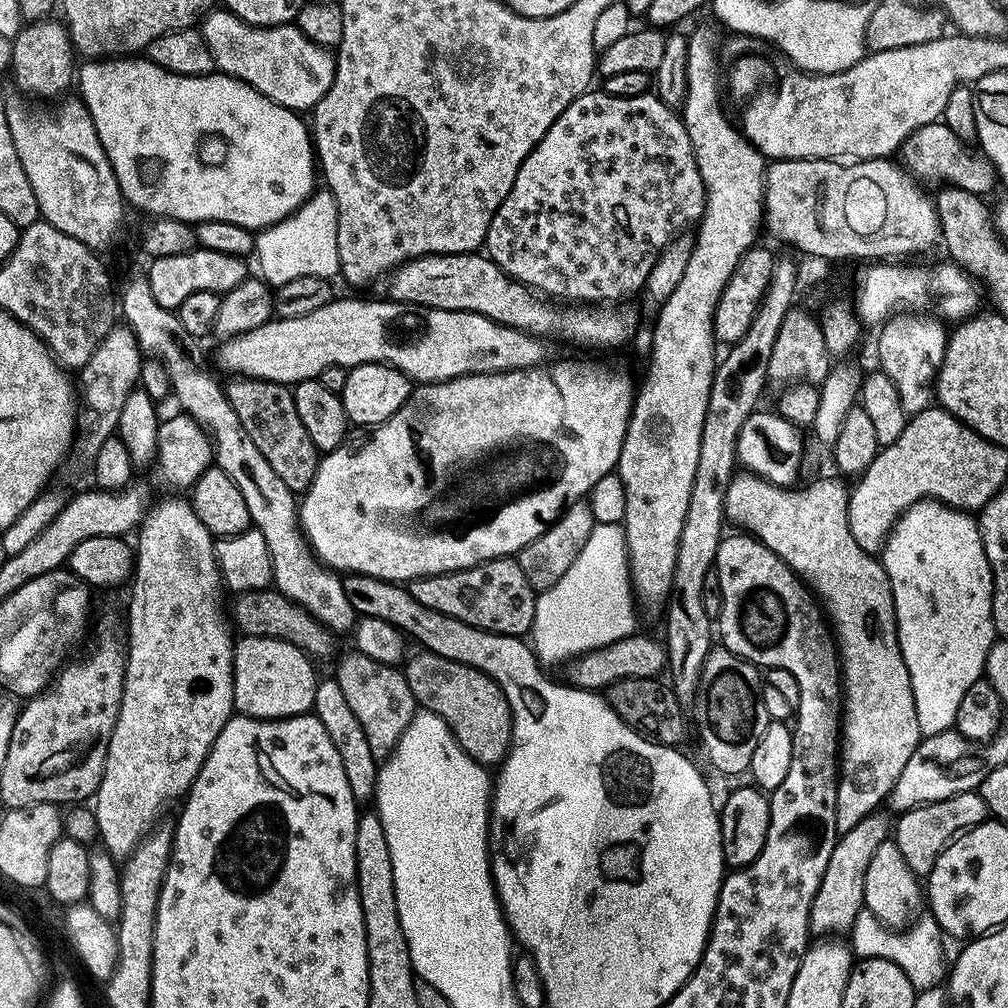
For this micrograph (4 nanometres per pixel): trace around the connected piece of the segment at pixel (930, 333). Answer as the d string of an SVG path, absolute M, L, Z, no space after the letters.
M893 314L884 321L876 340L876 356L880 359L879 371L894 382L898 398L902 398L902 410L905 414L915 414L933 407L936 376L946 354L949 333L945 325L935 315Z

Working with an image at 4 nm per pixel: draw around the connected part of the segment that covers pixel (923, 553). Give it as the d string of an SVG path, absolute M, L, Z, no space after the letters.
M919 500L914 506L910 506L900 515L900 521L892 528L882 549L882 563L888 581L892 587L892 597L896 607L896 618L894 626L898 630L902 658L906 662L906 670L910 674L910 686L914 690L914 706L918 710L918 726L921 737L933 736L949 731L955 725L958 705L966 690L974 686L974 682L984 676L984 663L988 657L989 650L994 643L994 629L992 626L992 571L990 562L986 558L986 550L982 546L982 534L980 525L975 515L962 512L958 508L951 508L948 504L940 504L936 500Z

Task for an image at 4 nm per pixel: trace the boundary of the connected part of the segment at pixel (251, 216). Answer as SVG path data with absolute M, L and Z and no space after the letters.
M101 58L89 59L81 68L79 65L78 88L79 84L79 99L84 101L88 113L92 116L94 130L98 130L98 138L106 150L106 158L118 178L118 186L125 201L131 207L133 204L134 207L149 212L146 213L149 217L168 217L185 221L192 226L205 220L217 220L249 230L261 230L299 210L317 187L318 161L314 155L314 141L310 135L309 125L305 121L303 124L300 121L303 119L293 109L275 104L270 98L266 98L261 92L239 80L237 76L226 76L219 70L209 72L206 76L187 76L174 74L147 58Z

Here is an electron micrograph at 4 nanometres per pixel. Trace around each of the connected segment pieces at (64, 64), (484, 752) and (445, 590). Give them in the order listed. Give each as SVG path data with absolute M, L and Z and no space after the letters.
M45 18L34 20L21 27L20 33L11 41L12 44L12 76L21 93L32 96L65 95L68 87L74 84L74 64L72 56L74 47L67 27L59 20Z
M423 650L411 656L412 653L403 661L402 671L417 705L438 714L470 758L485 766L503 765L512 745L512 711L502 689L463 660L442 658Z
M512 558L486 560L460 572L444 572L441 576L422 576L411 581L412 597L430 610L438 610L450 618L458 618L485 632L523 637L532 627L536 613L536 589L526 582L522 566Z

